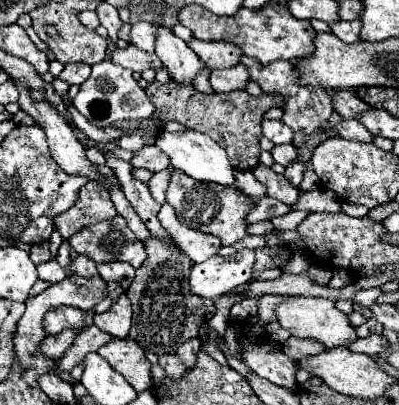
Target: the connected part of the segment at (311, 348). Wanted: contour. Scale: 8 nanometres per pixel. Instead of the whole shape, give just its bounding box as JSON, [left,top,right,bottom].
[282,336,324,360]

